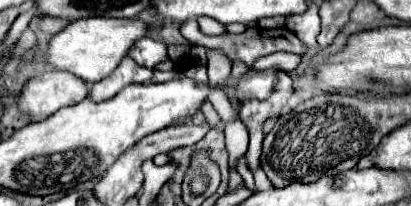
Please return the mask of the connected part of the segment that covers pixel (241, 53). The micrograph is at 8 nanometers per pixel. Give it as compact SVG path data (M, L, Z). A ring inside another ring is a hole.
M194 19L187 21L181 26L181 34L190 44L201 45L207 47L207 49L221 49L221 51L225 51L225 55L231 61L241 59L247 65L251 65L255 59L259 59L263 55L269 55L269 53L275 53L275 51L293 51L297 55L305 55L307 53L307 45L297 35L293 35L293 31L289 31L287 27L277 27L277 29L261 29L261 27L255 27L255 29L247 29L241 35L211 36L203 34L197 20Z

